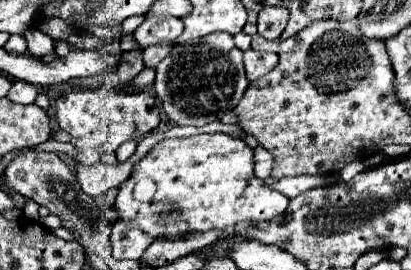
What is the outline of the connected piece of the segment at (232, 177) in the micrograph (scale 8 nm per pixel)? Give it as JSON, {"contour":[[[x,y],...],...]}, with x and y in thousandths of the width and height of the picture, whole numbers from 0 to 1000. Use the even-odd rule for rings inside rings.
{"contour":[[[538,489],[392,519],[324,615],[314,667],[290,689],[280,741],[285,800],[377,889],[543,852],[552,881],[528,889],[518,911],[552,933],[572,896],[572,830],[664,815],[703,756],[703,733],[620,652],[616,615],[616,548]]]}

